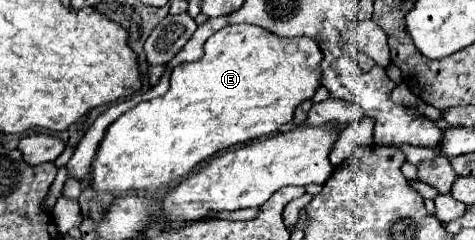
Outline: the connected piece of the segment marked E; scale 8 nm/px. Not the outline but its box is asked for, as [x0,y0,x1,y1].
[91,25,323,193]

